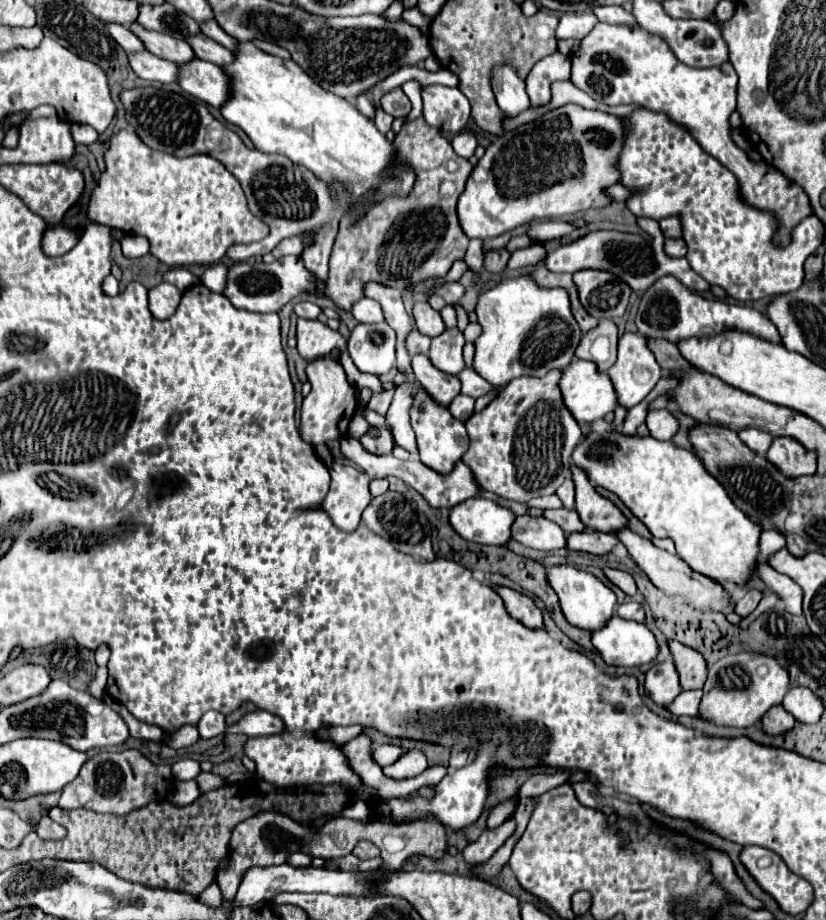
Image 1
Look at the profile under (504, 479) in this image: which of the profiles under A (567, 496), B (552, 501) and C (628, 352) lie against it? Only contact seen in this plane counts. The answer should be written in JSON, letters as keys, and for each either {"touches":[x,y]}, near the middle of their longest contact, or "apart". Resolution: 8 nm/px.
{"A":{"touches":[563,482]},"B":{"touches":[540,495]},"C":"apart"}

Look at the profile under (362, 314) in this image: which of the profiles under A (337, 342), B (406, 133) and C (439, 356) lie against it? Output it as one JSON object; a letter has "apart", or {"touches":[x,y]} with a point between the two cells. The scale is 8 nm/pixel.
{"A":"apart","B":{"touches":[355,302]},"C":"apart"}

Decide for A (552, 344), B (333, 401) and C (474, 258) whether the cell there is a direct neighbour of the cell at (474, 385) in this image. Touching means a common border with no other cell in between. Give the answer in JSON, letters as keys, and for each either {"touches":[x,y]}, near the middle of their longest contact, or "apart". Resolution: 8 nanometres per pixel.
{"A":{"touches":[481,376]},"B":"apart","C":"apart"}

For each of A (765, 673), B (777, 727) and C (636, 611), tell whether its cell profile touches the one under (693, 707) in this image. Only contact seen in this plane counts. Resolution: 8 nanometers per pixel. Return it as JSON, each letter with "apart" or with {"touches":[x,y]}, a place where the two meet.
{"A":{"touches":[700,702]},"B":"apart","C":"apart"}

